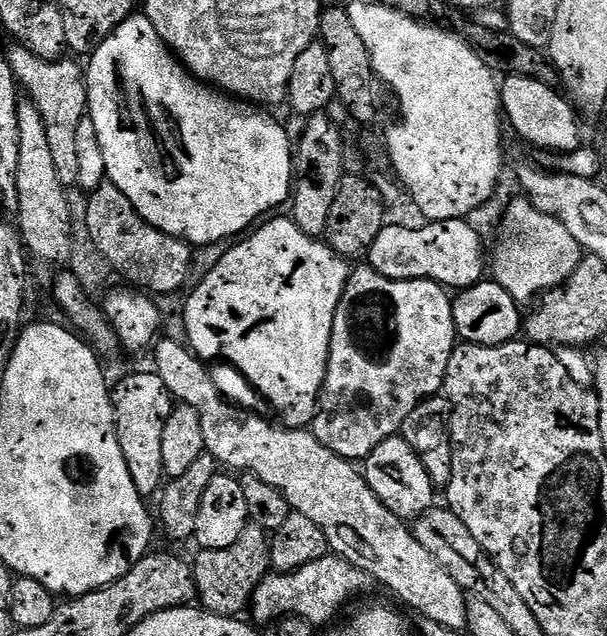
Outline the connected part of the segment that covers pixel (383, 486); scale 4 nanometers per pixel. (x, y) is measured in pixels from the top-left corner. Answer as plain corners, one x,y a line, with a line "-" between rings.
401,435
389,437
376,451
372,451
370,456
365,458
364,476
368,487
392,511
403,521
410,523
422,516
430,509
435,508
434,492
436,486
418,453
411,447

